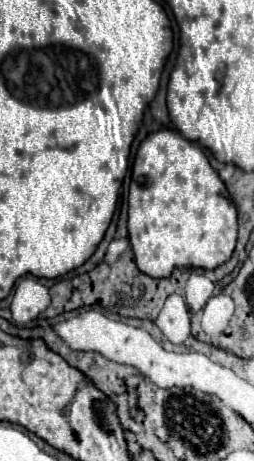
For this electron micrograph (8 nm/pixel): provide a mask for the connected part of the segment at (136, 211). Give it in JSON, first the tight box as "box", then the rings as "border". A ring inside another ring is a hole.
{"box":[128,129,237,279],"border":[[[158,129],[156,133],[148,135],[136,153],[128,195],[128,237],[138,269],[156,279],[166,279],[180,267],[210,271],[224,265],[232,257],[237,236],[237,210],[218,173],[210,167],[204,151],[170,129]]]}

